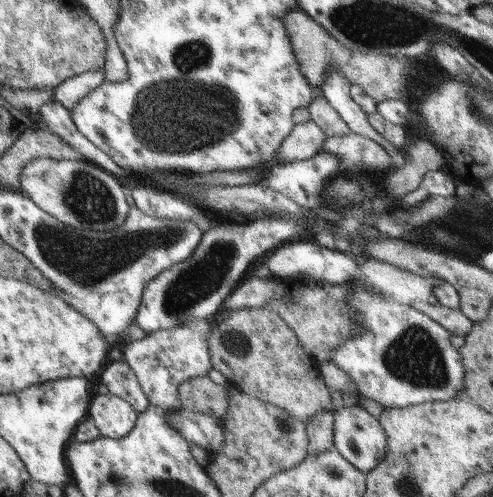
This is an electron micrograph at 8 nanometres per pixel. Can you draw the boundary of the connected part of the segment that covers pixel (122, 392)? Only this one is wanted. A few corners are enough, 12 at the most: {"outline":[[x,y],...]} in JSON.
{"outline":[[109,360],[98,379],[110,395],[131,404],[138,416],[149,409],[135,372]]}

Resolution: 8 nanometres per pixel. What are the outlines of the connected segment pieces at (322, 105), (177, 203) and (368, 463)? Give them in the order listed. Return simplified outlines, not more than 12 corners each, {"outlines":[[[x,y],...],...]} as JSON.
{"outlines":[[[327,99],[308,107],[310,118],[327,138],[351,132],[347,121]],[[131,188],[137,210],[192,221],[205,233],[215,221],[193,204],[153,188]],[[380,402],[334,410],[334,448],[364,474],[387,456]]]}

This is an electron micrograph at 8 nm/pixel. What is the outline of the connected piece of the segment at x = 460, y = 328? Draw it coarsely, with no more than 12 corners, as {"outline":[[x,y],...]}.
{"outline":[[416,302],[413,307],[432,317],[451,334],[471,334],[474,323],[460,309]]}

